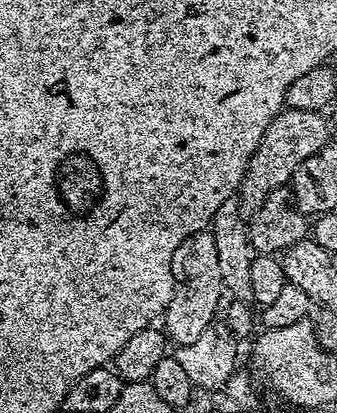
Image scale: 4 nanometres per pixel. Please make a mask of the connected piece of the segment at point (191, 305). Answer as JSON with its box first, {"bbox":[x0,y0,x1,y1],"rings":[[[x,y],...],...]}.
{"bbox":[163,228,223,347],"rings":[[[206,228],[195,232],[191,236],[187,236],[187,240],[183,240],[179,244],[179,248],[173,257],[173,295],[169,303],[165,305],[163,315],[163,330],[167,335],[168,341],[174,347],[195,343],[199,336],[203,335],[214,325],[215,320],[213,320],[213,317],[216,314],[218,317],[219,311],[223,306],[221,298],[223,299],[223,287],[219,276],[219,260],[215,253],[215,238],[212,229]]]}

